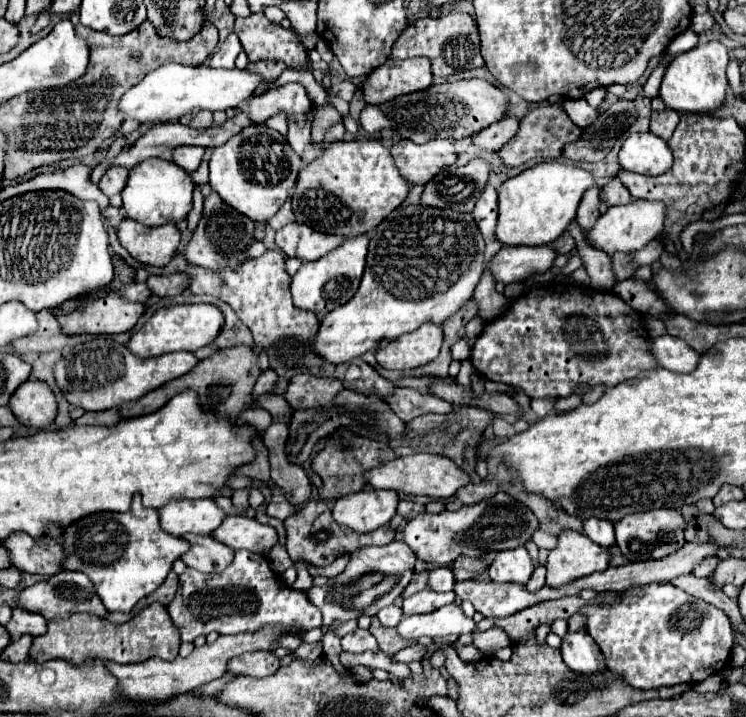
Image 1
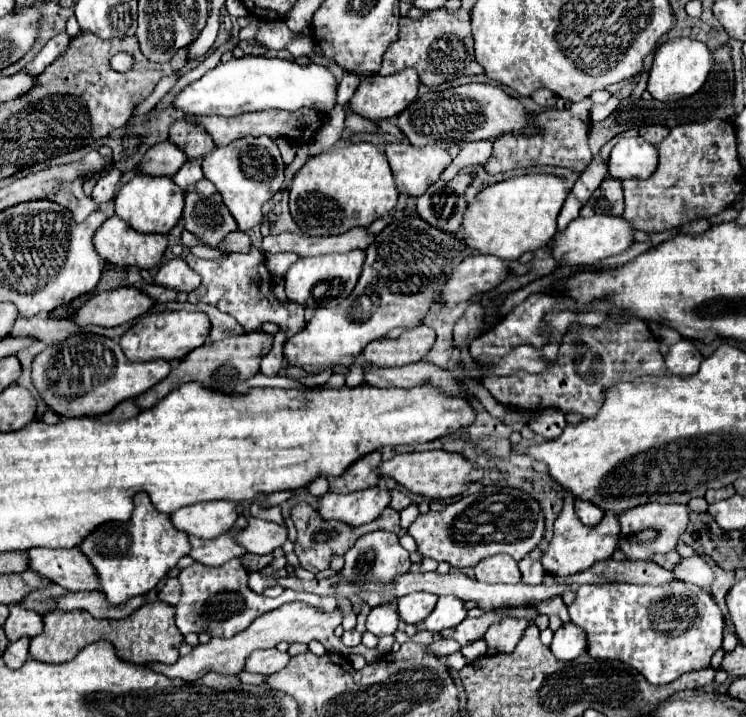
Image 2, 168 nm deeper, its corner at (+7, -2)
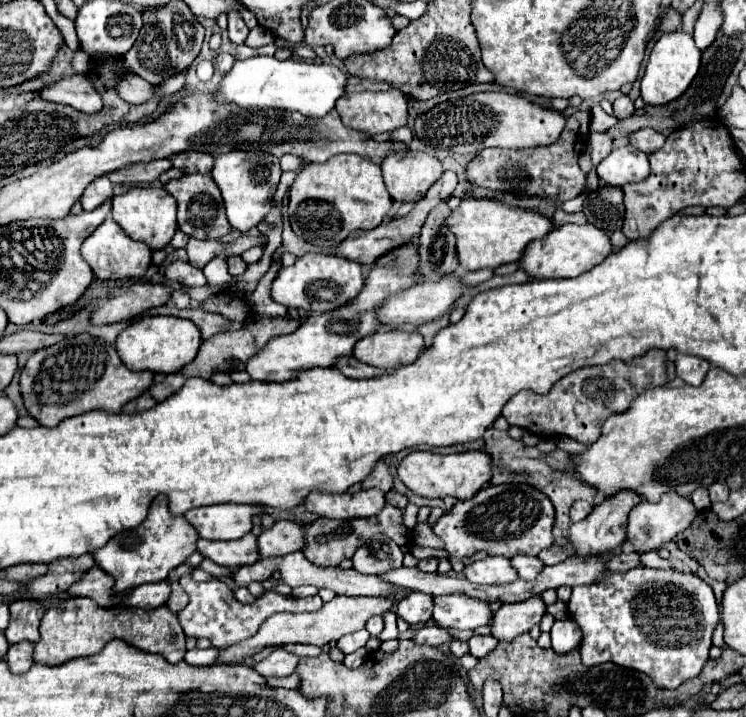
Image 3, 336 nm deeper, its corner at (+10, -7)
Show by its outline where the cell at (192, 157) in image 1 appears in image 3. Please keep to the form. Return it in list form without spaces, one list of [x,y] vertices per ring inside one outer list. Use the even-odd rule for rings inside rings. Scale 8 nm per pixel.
[[[151,160],[151,162],[139,162],[139,164],[129,164],[127,168],[119,168],[109,174],[109,180],[113,184],[151,184],[161,176],[161,172],[169,170],[171,162],[169,160]]]

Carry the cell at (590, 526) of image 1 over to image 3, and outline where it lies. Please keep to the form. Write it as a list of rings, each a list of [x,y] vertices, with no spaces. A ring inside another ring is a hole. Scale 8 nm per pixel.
[[[577,500],[577,502],[573,502],[573,506],[571,506],[571,520],[573,520],[573,522],[581,522],[583,518],[589,516],[591,510],[593,510],[593,506],[591,506],[589,502]]]

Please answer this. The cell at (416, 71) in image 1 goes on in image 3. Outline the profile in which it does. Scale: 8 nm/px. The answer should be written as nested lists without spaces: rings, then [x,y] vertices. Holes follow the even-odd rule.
[[[397,88],[389,92],[347,92],[335,108],[345,126],[371,136],[407,124],[407,96]]]

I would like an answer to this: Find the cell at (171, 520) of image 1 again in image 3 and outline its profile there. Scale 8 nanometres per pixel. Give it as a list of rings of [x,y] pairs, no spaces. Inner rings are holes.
[[[215,504],[193,508],[185,518],[207,540],[237,540],[251,532],[253,516],[261,516],[263,506],[253,504]]]

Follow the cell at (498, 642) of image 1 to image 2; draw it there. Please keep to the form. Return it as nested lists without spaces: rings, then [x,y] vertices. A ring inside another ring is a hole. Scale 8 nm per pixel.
[[[502,619],[486,631],[484,641],[498,653],[512,653],[528,625],[530,623],[524,623],[524,619]]]

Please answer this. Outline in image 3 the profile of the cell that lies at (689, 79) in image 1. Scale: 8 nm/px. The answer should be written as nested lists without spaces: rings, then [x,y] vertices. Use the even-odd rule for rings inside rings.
[[[683,30],[663,34],[651,50],[645,76],[641,80],[641,98],[647,104],[667,104],[675,100],[677,96],[681,96],[681,92],[685,92],[685,88],[689,88],[691,80],[699,70],[699,64],[701,64],[701,52],[695,46],[691,34]]]

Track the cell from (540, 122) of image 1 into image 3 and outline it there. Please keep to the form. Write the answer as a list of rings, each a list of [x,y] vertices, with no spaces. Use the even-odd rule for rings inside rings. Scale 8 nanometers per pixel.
[[[579,110],[567,118],[565,130],[559,140],[551,146],[525,148],[525,150],[503,150],[503,148],[485,148],[467,166],[467,180],[475,186],[489,188],[495,192],[509,192],[519,198],[541,196],[555,204],[563,204],[583,192],[585,172],[581,172],[577,160],[589,142],[589,124],[591,114]]]

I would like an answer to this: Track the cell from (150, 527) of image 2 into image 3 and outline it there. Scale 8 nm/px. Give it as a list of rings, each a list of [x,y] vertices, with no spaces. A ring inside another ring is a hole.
[[[159,494],[153,500],[145,522],[109,540],[101,550],[95,552],[95,560],[101,570],[115,578],[115,590],[123,592],[147,582],[165,580],[175,566],[183,564],[197,550],[197,540],[197,530],[185,520],[185,516],[173,516],[167,506],[167,496]]]

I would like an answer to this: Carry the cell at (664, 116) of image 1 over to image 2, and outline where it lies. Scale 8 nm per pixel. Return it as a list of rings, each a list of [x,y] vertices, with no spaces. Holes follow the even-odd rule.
[[[646,125],[640,129],[640,137],[644,137],[652,145],[658,145],[666,135],[668,135],[668,129],[662,125]]]

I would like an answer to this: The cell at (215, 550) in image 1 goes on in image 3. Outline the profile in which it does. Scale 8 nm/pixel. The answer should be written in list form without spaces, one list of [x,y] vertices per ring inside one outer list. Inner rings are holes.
[[[245,534],[239,540],[229,542],[213,542],[213,540],[199,540],[197,550],[221,566],[245,566],[259,560],[257,536]]]

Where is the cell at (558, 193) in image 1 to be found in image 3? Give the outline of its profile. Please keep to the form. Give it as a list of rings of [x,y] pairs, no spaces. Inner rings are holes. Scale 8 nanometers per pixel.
[[[463,198],[459,208],[453,210],[445,224],[455,234],[457,240],[457,256],[463,270],[481,270],[481,268],[497,268],[501,264],[517,262],[523,254],[523,248],[537,238],[543,238],[553,228],[551,220],[543,218],[531,210],[519,210],[505,206],[497,200],[479,200],[479,198]]]

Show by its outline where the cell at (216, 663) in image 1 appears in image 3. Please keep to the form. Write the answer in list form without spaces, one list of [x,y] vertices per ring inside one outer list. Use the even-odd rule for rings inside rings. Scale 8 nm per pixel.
[[[335,596],[331,602],[323,604],[323,608],[317,610],[317,612],[307,612],[307,614],[279,612],[279,614],[273,614],[265,624],[261,624],[259,632],[253,638],[221,650],[221,656],[219,656],[217,662],[223,662],[223,664],[251,662],[251,658],[257,652],[261,652],[265,644],[275,644],[275,646],[283,646],[283,644],[289,644],[289,642],[315,644],[315,646],[329,644],[331,640],[339,640],[345,634],[351,634],[351,632],[365,628],[365,622],[371,616],[383,616],[385,612],[389,612],[393,608],[395,602],[397,602],[395,598],[387,598],[387,596],[355,596],[355,598]]]

